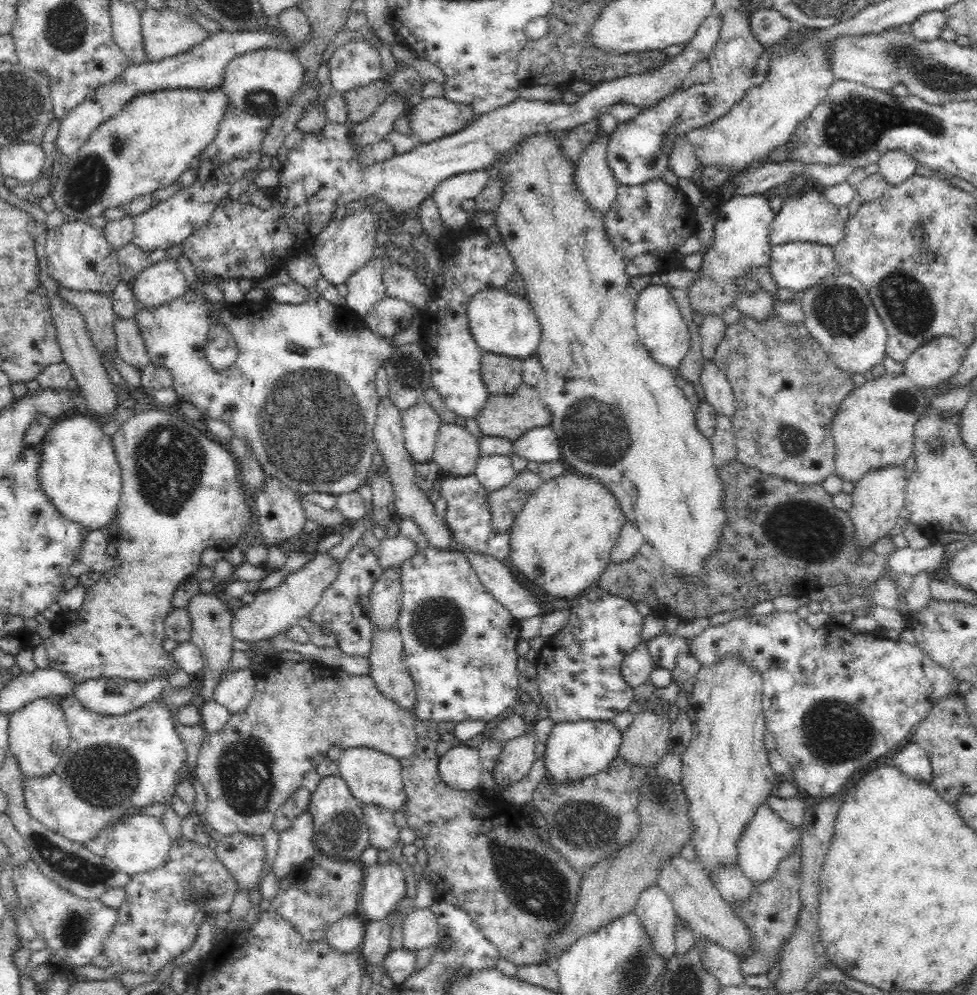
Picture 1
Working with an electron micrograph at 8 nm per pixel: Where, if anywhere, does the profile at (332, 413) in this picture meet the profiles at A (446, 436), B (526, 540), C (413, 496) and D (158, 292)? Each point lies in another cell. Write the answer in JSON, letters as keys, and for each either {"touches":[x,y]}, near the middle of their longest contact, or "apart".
{"A":"apart","B":"apart","C":{"touches":[374,423]},"D":{"touches":[162,304]}}

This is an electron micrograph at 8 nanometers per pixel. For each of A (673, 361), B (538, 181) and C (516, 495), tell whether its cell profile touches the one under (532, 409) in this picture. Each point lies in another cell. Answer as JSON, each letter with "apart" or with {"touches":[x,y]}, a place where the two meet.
{"A":"apart","B":{"touches":[543,404]},"C":"apart"}

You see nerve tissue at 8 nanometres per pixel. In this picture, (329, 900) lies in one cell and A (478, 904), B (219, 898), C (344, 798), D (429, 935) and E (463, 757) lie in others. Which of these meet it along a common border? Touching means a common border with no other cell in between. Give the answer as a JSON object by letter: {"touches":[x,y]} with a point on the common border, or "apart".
{"A":"apart","B":"apart","C":{"touches":[335,857]},"D":"apart","E":"apart"}

